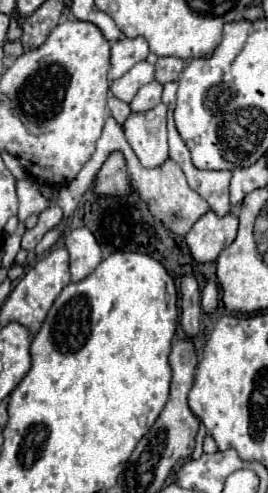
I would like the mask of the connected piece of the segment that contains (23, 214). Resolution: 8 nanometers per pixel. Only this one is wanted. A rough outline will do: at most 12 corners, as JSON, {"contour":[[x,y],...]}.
{"contour":[[32,178],[16,182],[20,226],[54,200],[38,192]]}

